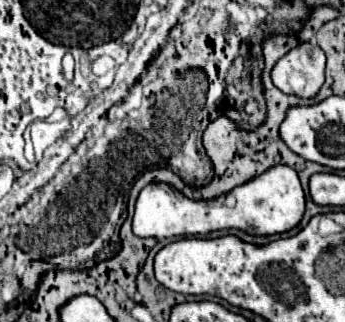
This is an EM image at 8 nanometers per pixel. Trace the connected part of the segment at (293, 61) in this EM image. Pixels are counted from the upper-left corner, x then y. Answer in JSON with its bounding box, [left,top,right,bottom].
[271,42,325,98]

